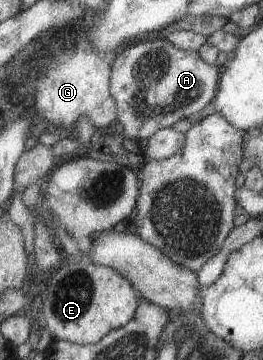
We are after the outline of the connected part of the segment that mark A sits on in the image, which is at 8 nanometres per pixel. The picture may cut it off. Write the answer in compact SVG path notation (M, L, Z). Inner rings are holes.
M164 37L123 46L118 50L109 78L121 135L145 143L153 133L200 112L217 91L220 69L207 64L195 51L183 51Z

